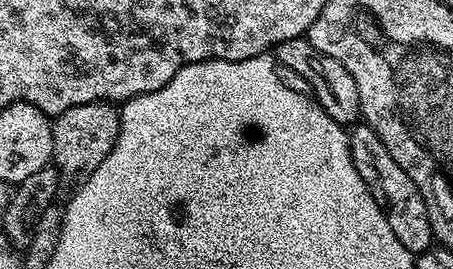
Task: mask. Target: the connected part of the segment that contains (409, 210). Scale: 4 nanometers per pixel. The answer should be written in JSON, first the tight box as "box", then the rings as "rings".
{"box":[347,121,435,253],"rings":[[[364,121],[352,124],[347,138],[349,155],[353,158],[355,169],[363,177],[371,197],[381,207],[387,225],[391,227],[391,233],[395,233],[398,241],[409,251],[414,253],[428,251],[430,247],[434,246],[435,240],[429,224],[427,205],[415,183],[407,177],[407,173],[403,173],[403,169],[399,169],[395,157],[391,157],[391,153],[387,153],[387,149],[379,141],[375,129],[368,127]]]}

